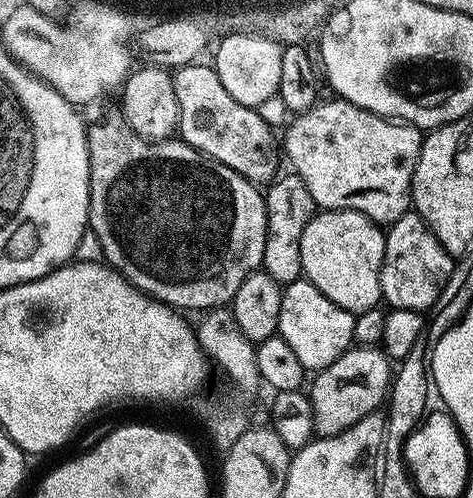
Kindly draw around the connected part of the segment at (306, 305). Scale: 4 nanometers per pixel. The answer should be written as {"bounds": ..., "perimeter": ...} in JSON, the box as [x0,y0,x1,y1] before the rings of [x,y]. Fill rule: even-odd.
{"bounds":[277,277,355,373],"perimeter":[[[301,277],[295,283],[283,287],[277,334],[289,341],[297,361],[301,361],[304,372],[318,373],[333,365],[333,361],[337,361],[337,357],[341,357],[352,346],[355,337],[355,316],[341,309],[341,305],[333,305],[333,301],[329,301],[329,297],[321,293],[321,289]]]}

